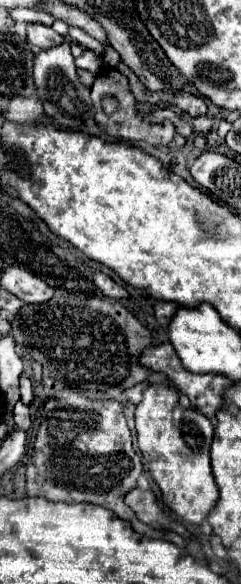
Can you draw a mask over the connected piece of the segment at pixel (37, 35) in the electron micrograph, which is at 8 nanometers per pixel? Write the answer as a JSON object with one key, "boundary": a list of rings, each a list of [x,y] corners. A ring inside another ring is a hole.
{"boundary":[[[39,22],[27,24],[27,34],[29,34],[29,42],[35,44],[37,48],[49,48],[49,46],[65,42],[65,38],[61,34],[57,34],[53,28],[43,26]]]}

